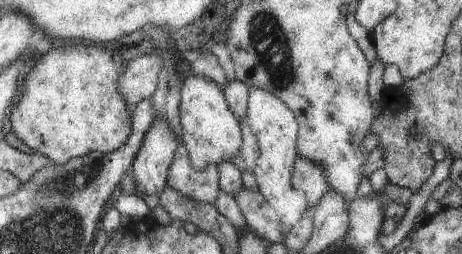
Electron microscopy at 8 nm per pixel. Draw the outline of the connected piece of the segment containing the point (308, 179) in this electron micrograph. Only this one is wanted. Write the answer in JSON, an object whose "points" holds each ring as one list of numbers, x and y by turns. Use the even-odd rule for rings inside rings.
{"points":[[299,158,296,161,296,174,292,174,292,183,295,184,296,190,308,194,308,208,318,205,324,193,330,188,328,178,322,172,322,166,306,158]]}

